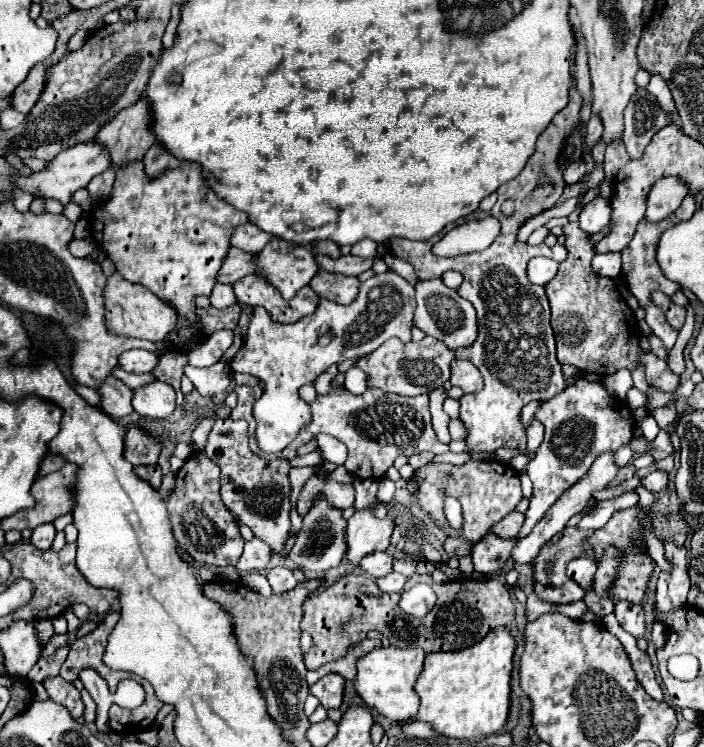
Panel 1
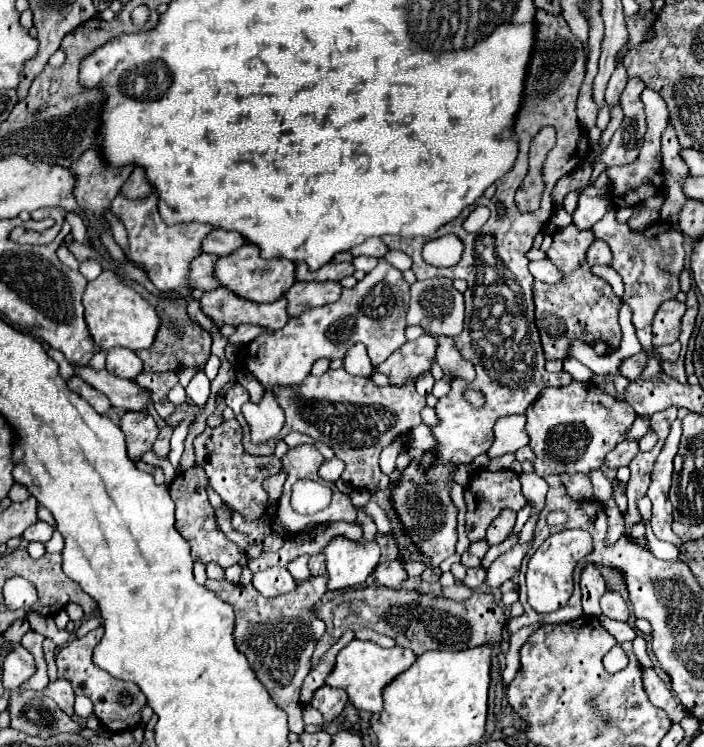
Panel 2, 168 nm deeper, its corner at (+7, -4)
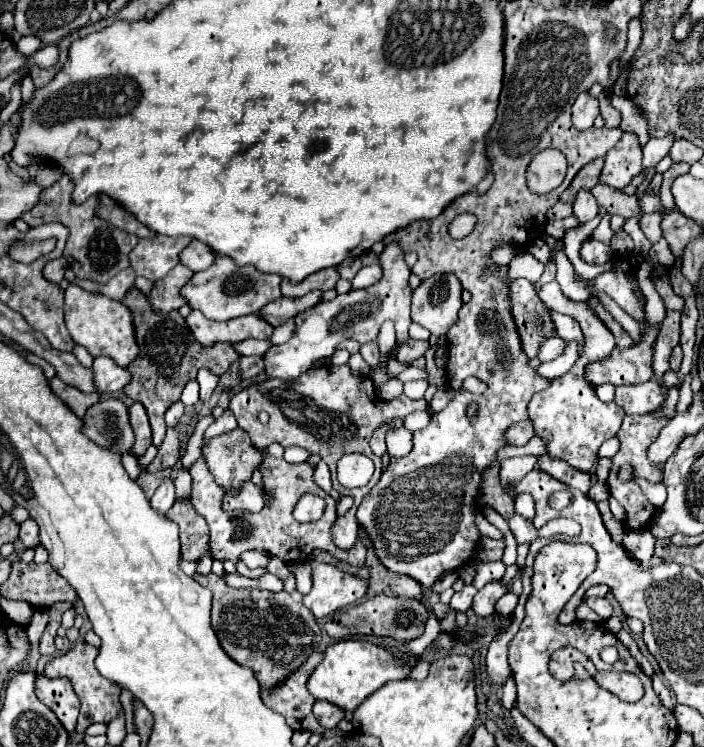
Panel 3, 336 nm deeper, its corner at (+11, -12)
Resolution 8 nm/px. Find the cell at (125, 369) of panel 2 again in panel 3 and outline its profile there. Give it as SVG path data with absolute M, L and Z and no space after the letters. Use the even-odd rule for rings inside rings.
M97 356L93 366L93 384L97 388L97 394L111 394L129 384L129 372L121 366L117 366L109 356Z

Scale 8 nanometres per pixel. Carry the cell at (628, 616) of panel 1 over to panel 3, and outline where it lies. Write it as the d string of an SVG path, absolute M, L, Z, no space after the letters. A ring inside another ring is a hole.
M587 598L585 602L587 602L587 606L589 606L593 612L597 612L601 618L611 618L613 608L611 608L611 602L609 602L607 598Z

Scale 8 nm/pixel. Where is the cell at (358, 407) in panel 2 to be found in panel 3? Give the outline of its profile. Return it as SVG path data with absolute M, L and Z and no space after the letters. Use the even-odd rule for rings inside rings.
M349 364L343 366L319 366L305 372L305 376L299 376L297 380L277 380L267 378L261 384L253 384L245 390L241 390L237 396L231 398L229 410L235 414L239 426L249 434L255 448L267 448L271 442L279 442L281 446L301 446L309 452L317 452L323 456L323 462L331 470L333 488L339 494L347 494L353 498L353 506L345 516L339 516L333 526L333 542L341 550L349 550L357 540L357 520L355 510L369 494L369 490L379 482L381 476L381 460L371 452L369 438L373 430L379 424L389 424L393 418L405 418L413 410L425 410L425 400L411 400L405 394L401 394L395 400L381 400L375 392L373 382L367 376L353 376ZM259 412L269 414L269 422L261 424L257 420ZM349 452L361 452L369 456L375 462L375 474L373 480L363 488L345 488L337 482L337 460L343 454Z

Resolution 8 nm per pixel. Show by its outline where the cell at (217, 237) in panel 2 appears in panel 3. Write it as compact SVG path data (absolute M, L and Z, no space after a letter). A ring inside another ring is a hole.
M191 240L191 244L185 250L181 250L181 256L179 256L179 262L193 272L209 268L213 260L215 260L215 254L209 250L209 246L205 246L199 240Z

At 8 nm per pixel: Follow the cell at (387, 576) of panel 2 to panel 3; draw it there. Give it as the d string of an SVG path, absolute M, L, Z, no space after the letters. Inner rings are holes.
M397 576L393 582L391 582L391 590L393 594L401 596L401 598L419 598L423 596L423 586L409 578L409 576Z

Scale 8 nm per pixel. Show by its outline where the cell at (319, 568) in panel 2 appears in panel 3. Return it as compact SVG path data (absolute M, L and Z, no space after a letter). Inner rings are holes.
M303 562L303 564L295 564L293 566L293 576L297 580L297 590L301 594L311 590L311 564Z

